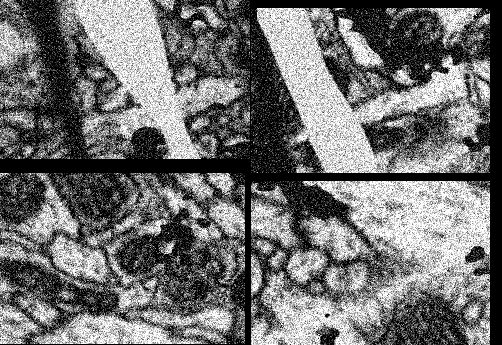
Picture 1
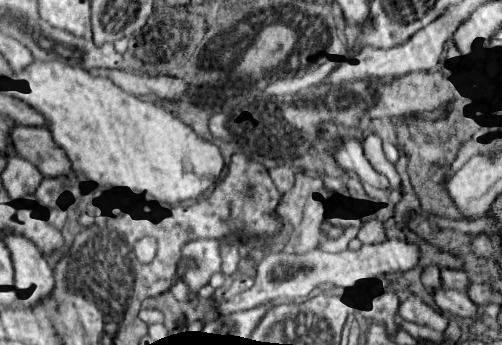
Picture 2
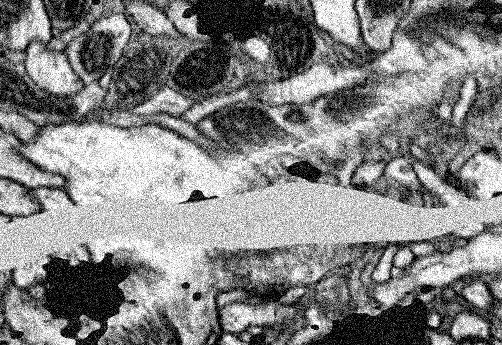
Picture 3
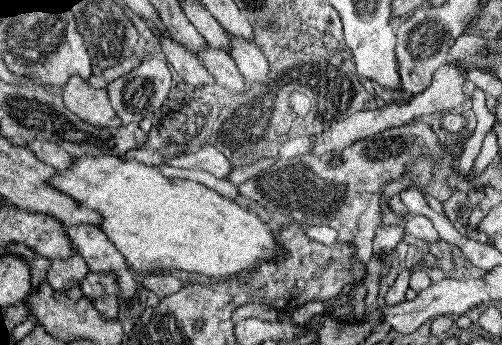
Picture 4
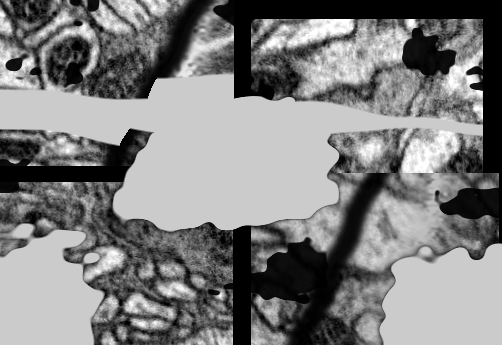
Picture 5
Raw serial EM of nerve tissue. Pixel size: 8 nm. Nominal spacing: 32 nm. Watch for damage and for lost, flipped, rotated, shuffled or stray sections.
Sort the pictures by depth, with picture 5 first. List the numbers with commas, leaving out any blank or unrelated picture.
5, 2, 1, 4, 3

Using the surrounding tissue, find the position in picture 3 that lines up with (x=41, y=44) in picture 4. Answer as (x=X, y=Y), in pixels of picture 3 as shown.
(x=1, y=7)

